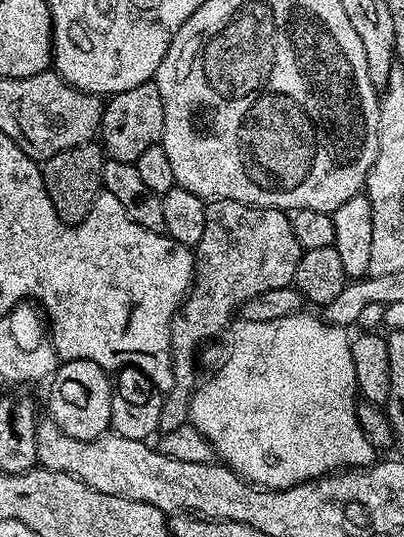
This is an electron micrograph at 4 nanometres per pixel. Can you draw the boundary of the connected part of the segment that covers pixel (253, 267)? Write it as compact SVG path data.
M230 199L207 202L206 228L202 230L202 239L194 246L194 284L170 323L175 385L164 393L162 414L159 415L160 433L169 433L189 424L192 394L198 388L196 369L192 366L196 345L218 336L224 328L225 332L248 297L291 286L296 279L301 252L292 218L285 210L262 209L259 205L243 205Z

